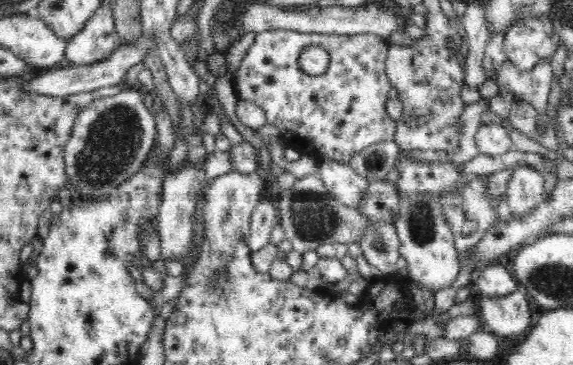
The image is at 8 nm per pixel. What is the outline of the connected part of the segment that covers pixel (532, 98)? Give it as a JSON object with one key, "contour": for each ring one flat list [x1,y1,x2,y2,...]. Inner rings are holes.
{"contour":[[505,60,497,70,495,83,499,90,513,95,515,100,526,100,540,116,540,124,546,115,547,96,553,84,553,72,549,60,541,60,535,68,521,72]]}

